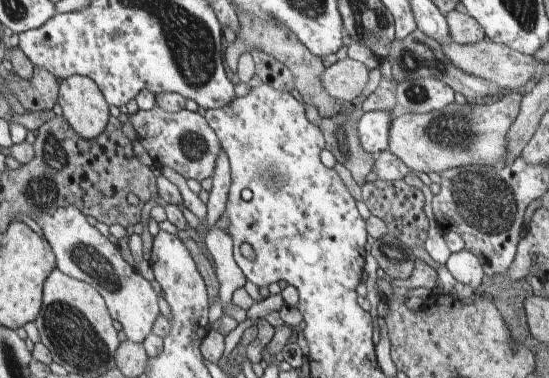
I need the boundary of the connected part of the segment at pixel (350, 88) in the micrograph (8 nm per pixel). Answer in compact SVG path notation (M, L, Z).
M341 54L337 63L322 72L322 85L327 94L349 106L363 92L369 71L365 63Z

